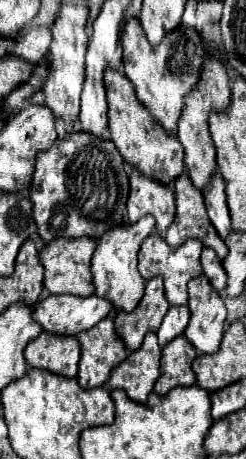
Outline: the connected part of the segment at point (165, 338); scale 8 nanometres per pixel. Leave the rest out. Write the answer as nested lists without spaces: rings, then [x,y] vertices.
[[[170,306],[168,314],[164,316],[164,322],[158,330],[158,340],[160,340],[160,346],[164,348],[168,342],[172,342],[176,336],[184,334],[186,326],[188,326],[188,320],[190,320],[190,310],[188,306]]]

